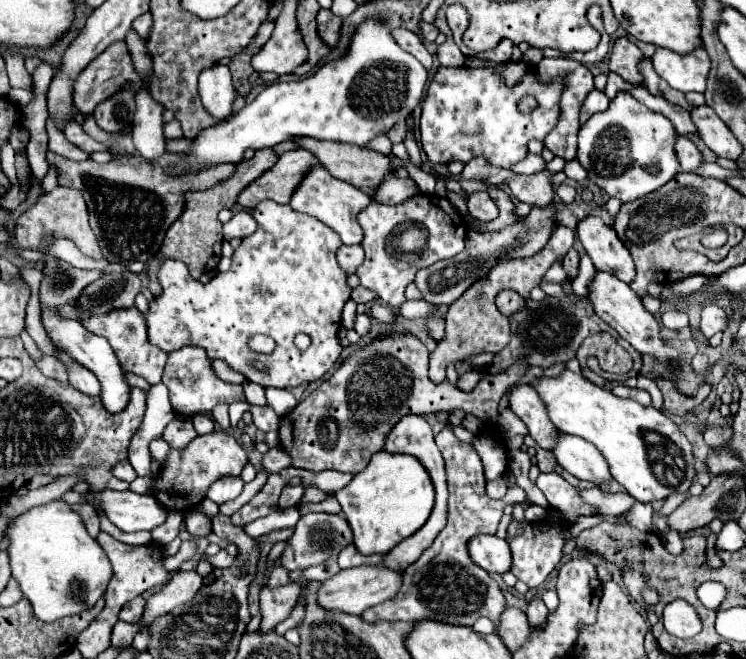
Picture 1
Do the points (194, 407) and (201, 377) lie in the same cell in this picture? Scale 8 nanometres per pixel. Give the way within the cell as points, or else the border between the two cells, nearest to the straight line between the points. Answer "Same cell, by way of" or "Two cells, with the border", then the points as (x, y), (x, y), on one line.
Same cell, by way of (199, 392)

